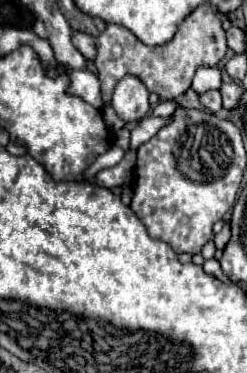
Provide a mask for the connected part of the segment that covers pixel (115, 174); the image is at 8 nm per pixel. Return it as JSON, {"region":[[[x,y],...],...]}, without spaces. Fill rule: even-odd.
{"region":[[[127,151],[123,161],[115,167],[109,169],[101,169],[95,175],[95,183],[99,187],[115,187],[115,185],[123,185],[131,175],[133,175],[133,165],[135,165],[135,151]]]}

